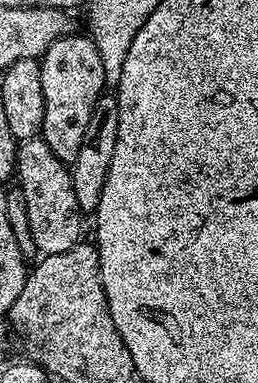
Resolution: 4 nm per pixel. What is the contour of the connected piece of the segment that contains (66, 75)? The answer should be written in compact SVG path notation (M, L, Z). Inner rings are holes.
M71 33L54 42L40 56L40 62L44 81L44 125L40 138L46 142L48 149L52 149L52 153L56 153L56 157L60 157L63 163L70 165L73 164L76 153L80 153L80 144L84 142L84 129L88 126L88 120L92 118L92 109L96 101L103 95L106 87L104 61L100 61L100 53L89 34Z

